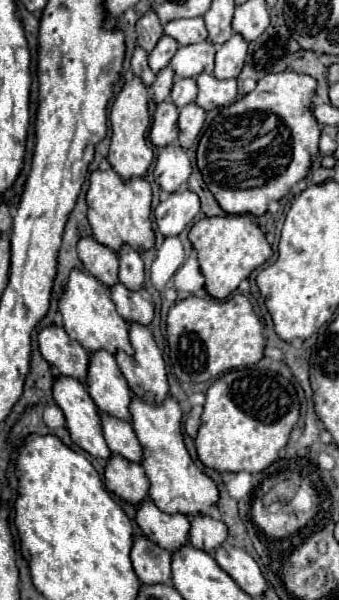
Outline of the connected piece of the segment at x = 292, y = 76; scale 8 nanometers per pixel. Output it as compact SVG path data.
M294 71L266 75L252 93L222 107L208 123L198 143L196 163L226 213L260 217L270 201L280 201L308 175L320 139L312 113L314 91L316 79L310 75Z

